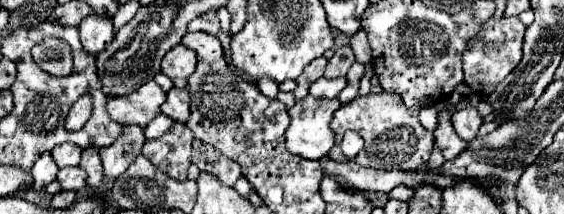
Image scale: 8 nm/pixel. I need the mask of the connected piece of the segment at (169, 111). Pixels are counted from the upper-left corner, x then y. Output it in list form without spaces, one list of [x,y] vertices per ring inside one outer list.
[[[173,87],[169,93],[167,93],[167,101],[161,105],[161,111],[175,119],[175,121],[181,121],[185,123],[189,119],[189,105],[191,105],[191,95],[187,89],[177,89]]]

